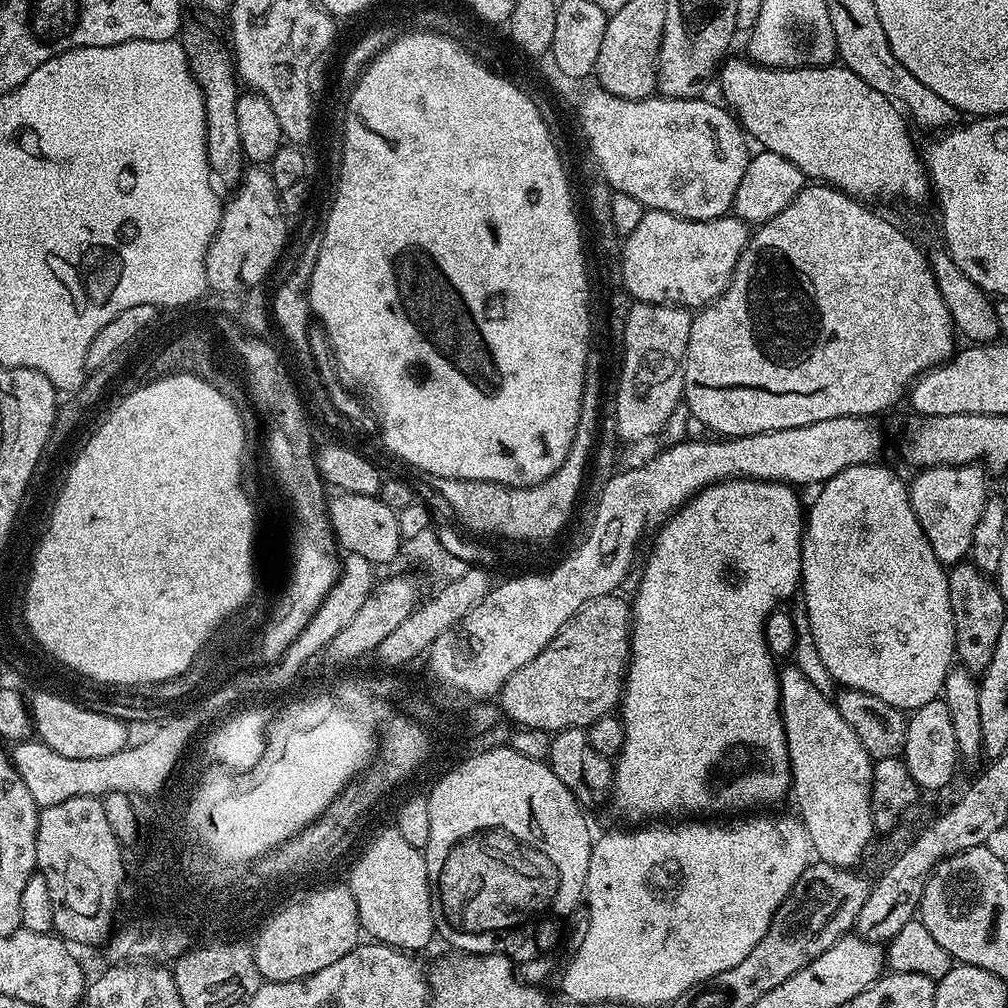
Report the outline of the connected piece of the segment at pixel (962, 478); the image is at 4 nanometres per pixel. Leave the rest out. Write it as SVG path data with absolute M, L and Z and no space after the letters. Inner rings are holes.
M961 464L959 466L937 466L917 471L917 476L910 480L908 497L916 511L918 522L939 558L940 563L945 566L959 564L972 551L972 535L974 526L978 526L978 518L982 514L982 506L990 498L988 484L984 481L985 469L980 466Z

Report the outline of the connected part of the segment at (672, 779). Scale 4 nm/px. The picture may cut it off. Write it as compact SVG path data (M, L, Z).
M733 478L731 480L719 480L717 484L709 484L707 488L696 493L695 496L689 498L681 508L677 508L663 524L659 525L658 531L655 533L656 545L652 548L652 553L648 556L648 561L644 564L644 573L640 576L640 585L636 588L636 601L633 599L630 604L632 614L632 651L628 657L628 670L624 681L624 694L622 697L622 707L619 709L618 715L624 722L624 745L619 756L615 757L614 767L612 770L612 790L610 793L611 803L616 803L616 808L628 820L640 820L636 822L652 822L657 818L700 818L703 812L740 812L736 814L744 814L749 810L760 810L763 804L776 804L785 795L789 795L792 787L791 760L787 752L787 736L784 733L783 714L780 713L780 692L779 692L779 675L777 661L774 659L772 652L766 646L766 638L764 637L764 624L768 620L771 612L777 611L781 607L780 604L787 596L797 595L798 589L801 587L800 563L802 562L802 550L800 543L804 540L804 522L806 519L805 509L800 508L800 496L795 487L790 484L783 483L778 480L754 480L751 478Z

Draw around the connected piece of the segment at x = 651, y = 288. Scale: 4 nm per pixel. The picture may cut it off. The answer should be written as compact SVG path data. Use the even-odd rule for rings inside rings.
M645 211L638 226L622 240L622 288L642 304L679 304L699 310L723 294L749 235L749 225L735 214L725 214L719 220L687 220L669 212Z

